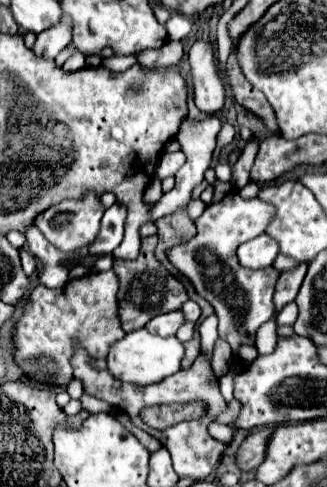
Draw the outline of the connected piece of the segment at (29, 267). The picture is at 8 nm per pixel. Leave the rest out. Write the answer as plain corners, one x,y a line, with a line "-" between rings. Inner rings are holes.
26,247
20,249
20,255
22,255
22,267
24,267
24,273
26,273
28,277
36,275
36,273
38,273
38,261
36,261
36,257
32,257
32,253
30,253

